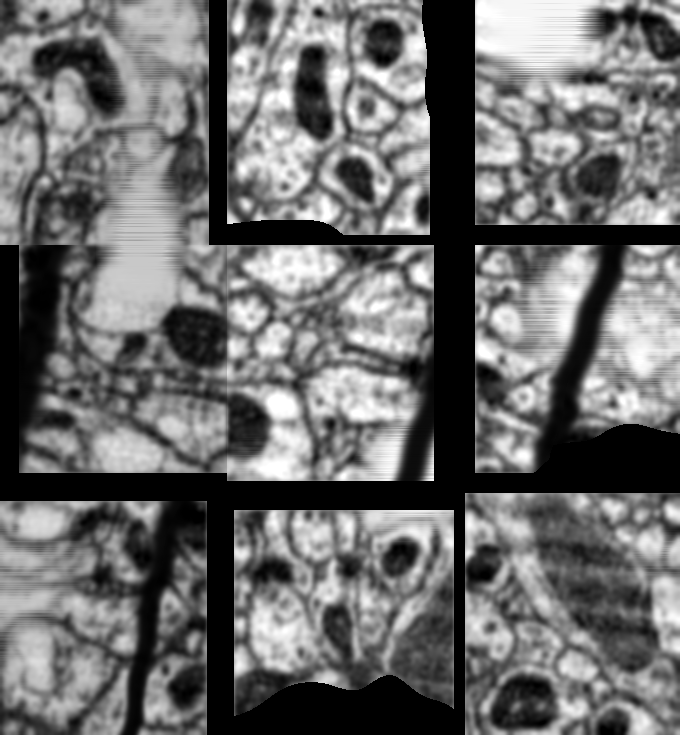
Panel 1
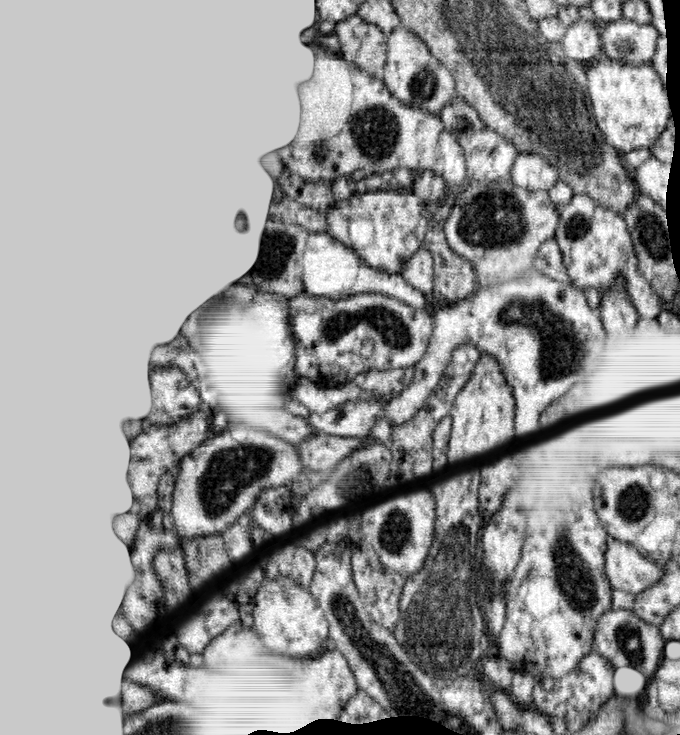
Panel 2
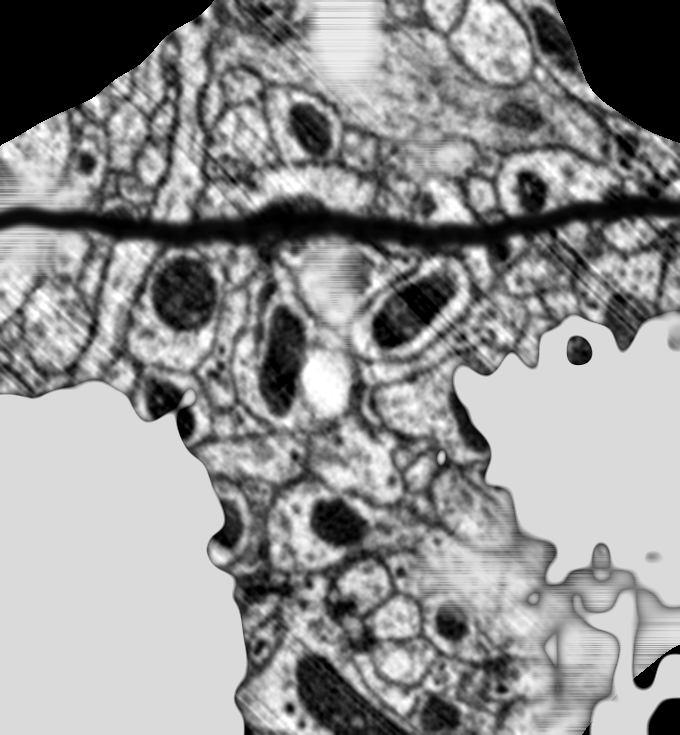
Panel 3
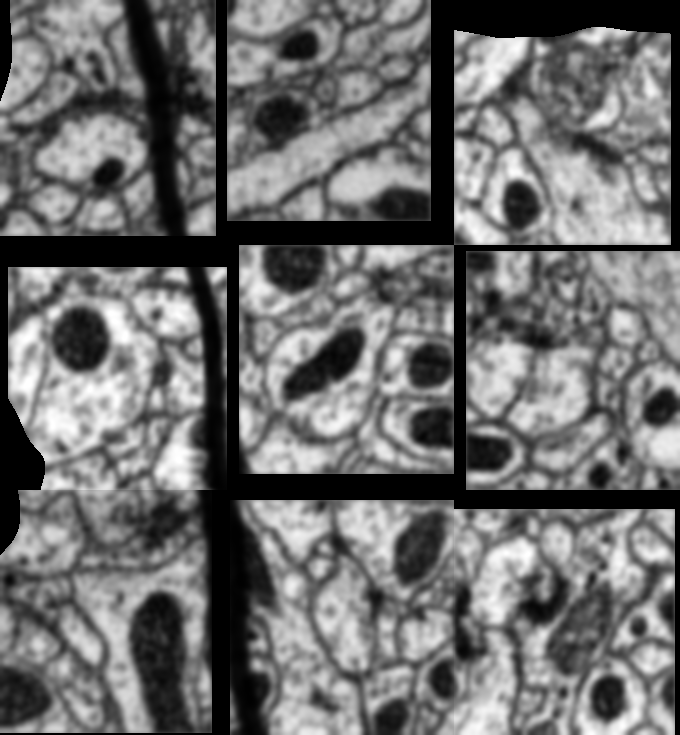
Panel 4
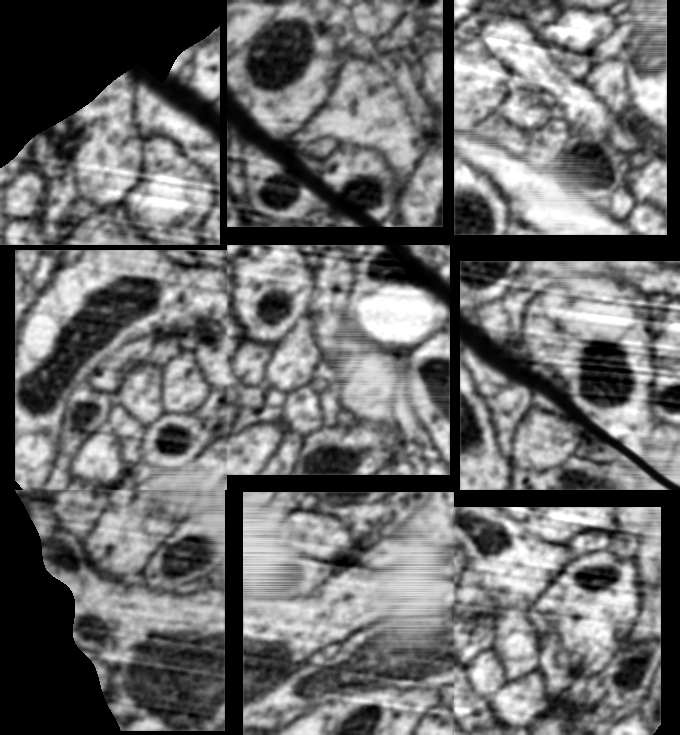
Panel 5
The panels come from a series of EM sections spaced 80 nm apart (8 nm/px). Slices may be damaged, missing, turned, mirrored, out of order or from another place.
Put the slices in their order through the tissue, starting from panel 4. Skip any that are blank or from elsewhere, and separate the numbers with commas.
4, 3, 5, 1, 2

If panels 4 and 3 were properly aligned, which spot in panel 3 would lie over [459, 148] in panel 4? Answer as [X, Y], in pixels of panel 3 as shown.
[228, 124]

